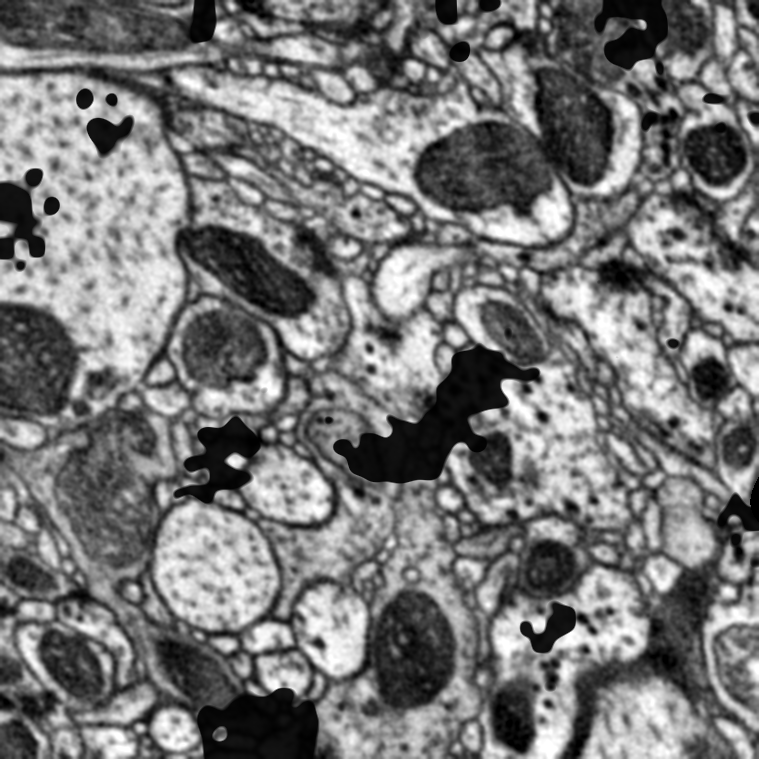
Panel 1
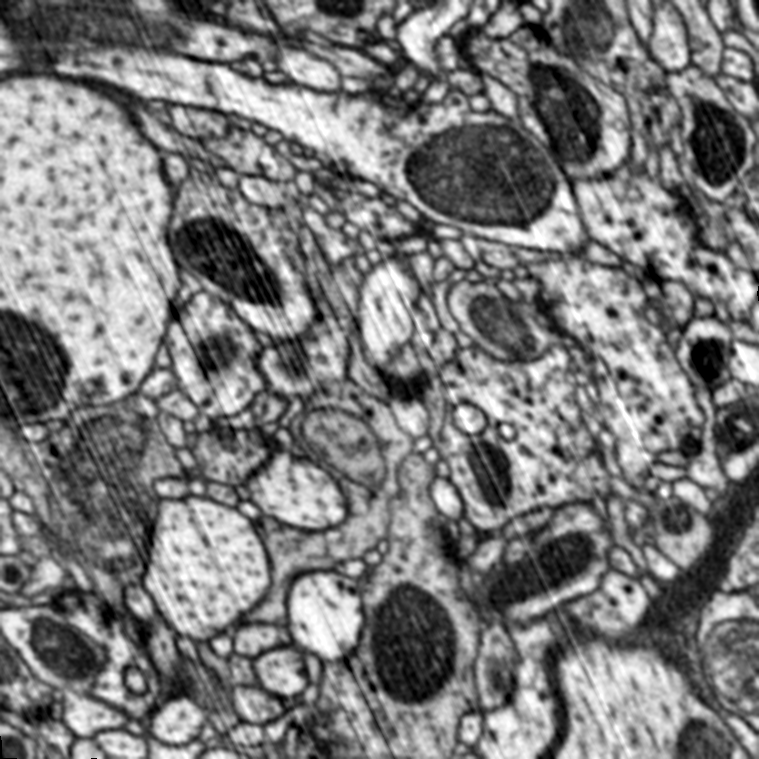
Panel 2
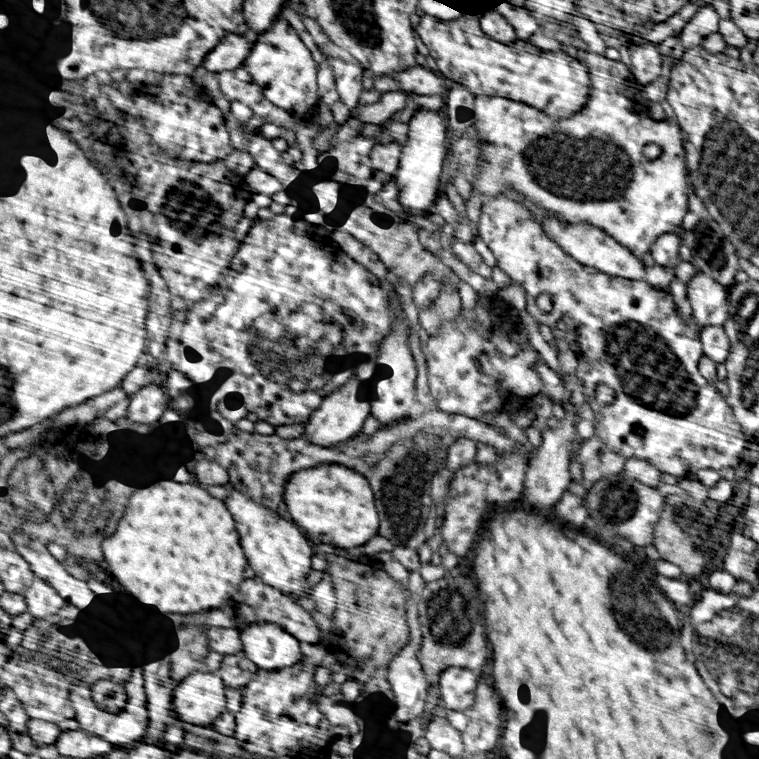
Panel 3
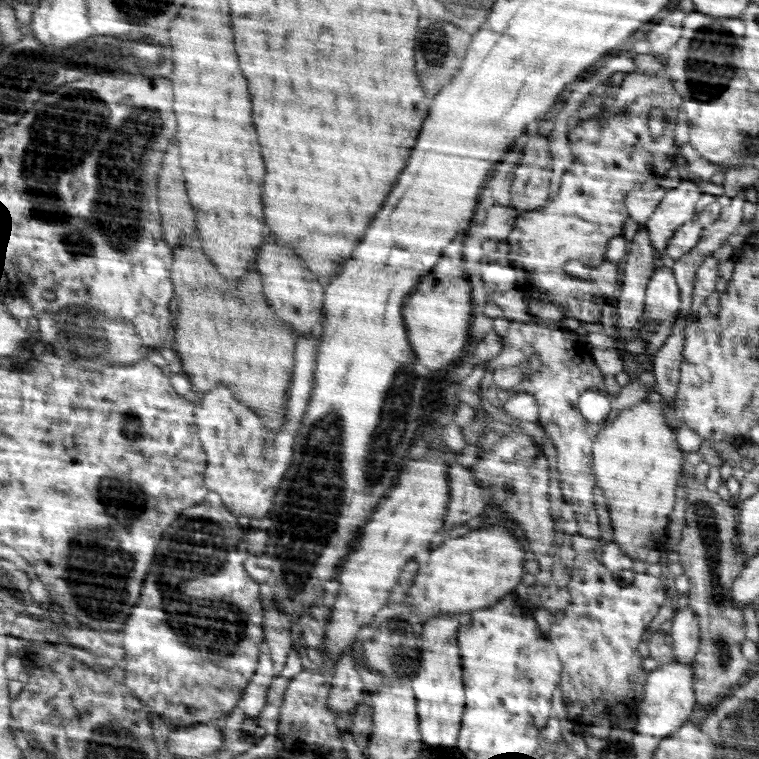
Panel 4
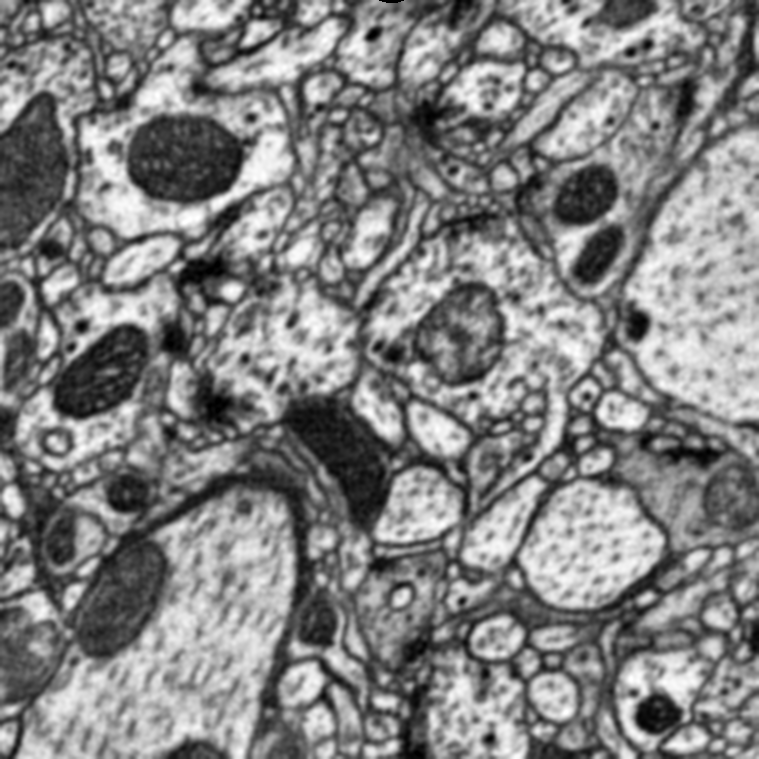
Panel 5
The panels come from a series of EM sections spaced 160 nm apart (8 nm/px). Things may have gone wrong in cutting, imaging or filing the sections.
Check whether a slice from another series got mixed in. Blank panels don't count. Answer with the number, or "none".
4

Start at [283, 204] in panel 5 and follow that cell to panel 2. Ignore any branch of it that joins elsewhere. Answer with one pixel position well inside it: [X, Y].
[649, 410]

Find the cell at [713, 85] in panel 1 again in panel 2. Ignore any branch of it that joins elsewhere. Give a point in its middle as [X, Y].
[706, 46]

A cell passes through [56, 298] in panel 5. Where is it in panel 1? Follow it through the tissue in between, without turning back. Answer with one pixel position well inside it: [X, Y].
[704, 357]

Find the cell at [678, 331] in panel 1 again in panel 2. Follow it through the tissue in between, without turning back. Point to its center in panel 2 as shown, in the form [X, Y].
[676, 303]

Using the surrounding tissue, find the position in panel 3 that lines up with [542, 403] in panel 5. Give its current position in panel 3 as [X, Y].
[216, 403]

